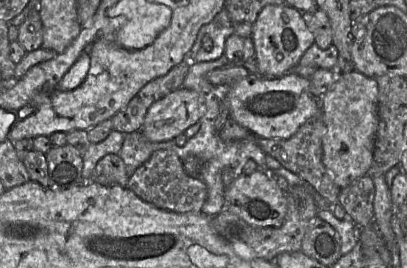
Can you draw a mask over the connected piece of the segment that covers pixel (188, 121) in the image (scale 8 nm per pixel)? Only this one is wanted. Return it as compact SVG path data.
M180 87L149 107L140 132L150 142L173 140L199 122L204 112L204 98L194 90Z

